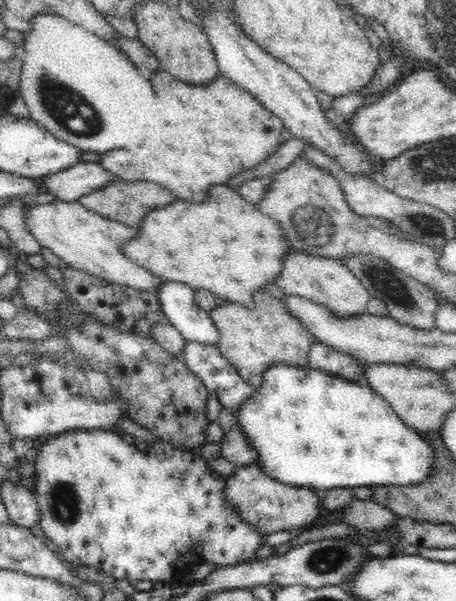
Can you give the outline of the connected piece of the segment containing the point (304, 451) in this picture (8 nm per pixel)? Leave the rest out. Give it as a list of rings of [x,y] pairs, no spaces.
[[[279,364],[269,368],[263,375],[263,385],[240,403],[234,417],[246,442],[255,450],[254,463],[263,465],[272,477],[285,485],[317,491],[380,485],[412,487],[430,474],[435,463],[433,446],[399,418],[372,386],[308,365],[298,368]]]

